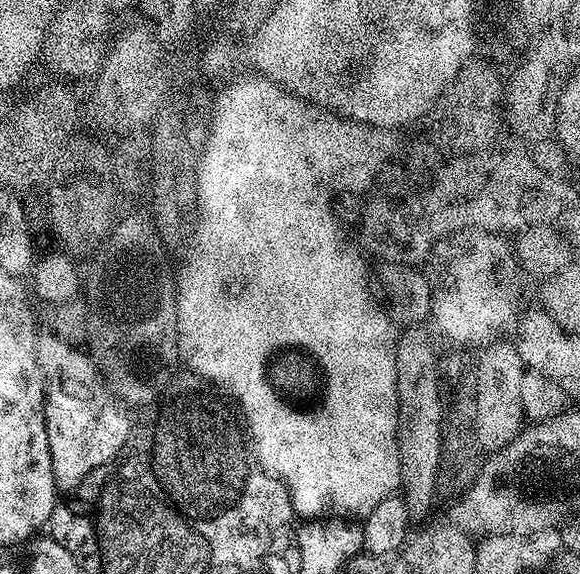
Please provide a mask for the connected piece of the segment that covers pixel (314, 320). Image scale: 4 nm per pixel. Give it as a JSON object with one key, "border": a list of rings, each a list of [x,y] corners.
{"border":[[[251,72],[246,76],[248,78],[239,78],[240,76],[232,77],[226,84],[220,85],[223,87],[220,88],[219,95],[213,98],[213,105],[209,110],[207,142],[203,146],[201,164],[197,168],[197,214],[195,215],[195,227],[191,230],[191,237],[187,239],[185,245],[182,247],[181,253],[183,253],[183,259],[180,260],[179,266],[177,262],[177,297],[175,303],[179,311],[177,312],[177,328],[175,331],[179,337],[179,356],[185,363],[185,366],[187,362],[186,369],[190,373],[199,375],[200,378],[218,387],[220,391],[228,390],[235,397],[236,403],[234,402],[234,405],[241,411],[241,418],[245,423],[246,433],[249,435],[249,446],[253,451],[254,461],[262,469],[266,470],[267,473],[275,478],[279,478],[287,485],[291,503],[293,504],[296,515],[300,519],[346,518],[348,520],[362,520],[367,517],[369,512],[373,512],[373,508],[377,508],[377,504],[381,504],[381,500],[392,497],[401,486],[399,480],[399,449],[397,448],[397,416],[399,415],[399,401],[397,400],[397,344],[399,340],[397,337],[396,323],[392,322],[390,316],[380,308],[377,300],[371,295],[368,263],[363,263],[364,255],[357,249],[356,243],[354,241],[351,243],[343,235],[344,227],[336,220],[331,204],[334,202],[335,195],[337,194],[359,194],[367,189],[370,191],[375,185],[377,172],[381,172],[381,168],[386,166],[388,162],[392,161],[400,153],[401,141],[399,142],[398,133],[395,130],[361,124],[360,122],[354,122],[351,118],[342,118],[341,115],[336,114],[333,110],[326,110],[323,106],[306,102],[304,98],[290,94],[287,90],[281,89],[276,82],[270,82],[268,78],[264,78],[262,74]]]}

